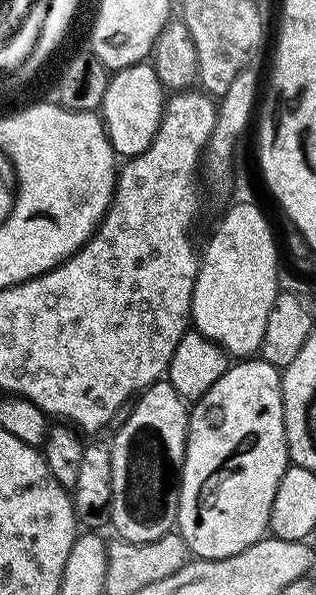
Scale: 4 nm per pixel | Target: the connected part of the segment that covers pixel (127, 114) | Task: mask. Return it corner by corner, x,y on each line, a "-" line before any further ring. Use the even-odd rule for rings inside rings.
150,62
134,63
108,78
101,118
116,156
140,155
145,153
145,149
149,149
161,125
164,102
165,88

